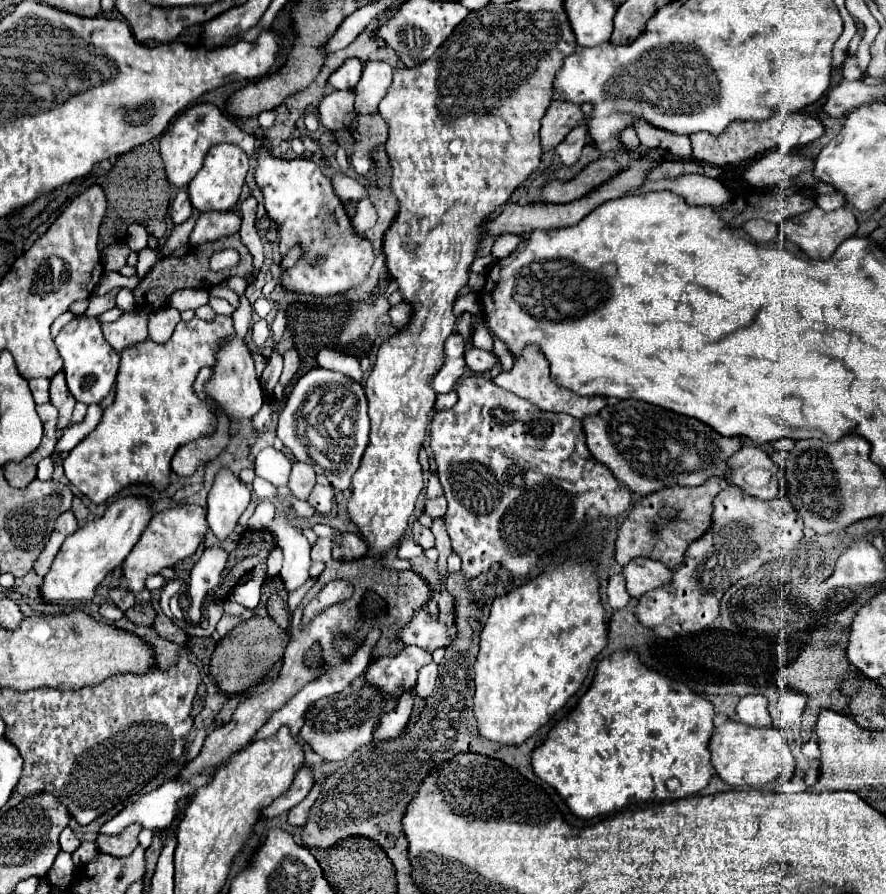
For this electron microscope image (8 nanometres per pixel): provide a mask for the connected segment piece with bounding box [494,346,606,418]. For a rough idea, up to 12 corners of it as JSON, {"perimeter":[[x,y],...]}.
{"perimeter":[[526,346],[494,382],[546,412],[598,414],[602,396],[556,386],[548,358]]}

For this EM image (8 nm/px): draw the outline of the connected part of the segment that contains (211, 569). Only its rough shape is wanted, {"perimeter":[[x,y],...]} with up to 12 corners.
{"perimeter":[[210,546],[190,570],[187,616],[201,621],[208,592],[220,584],[226,550]]}

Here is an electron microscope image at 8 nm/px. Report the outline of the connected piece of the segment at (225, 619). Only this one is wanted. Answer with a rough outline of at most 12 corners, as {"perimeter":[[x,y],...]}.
{"perimeter":[[224,614],[217,624],[217,632],[229,632],[242,621],[242,616]]}

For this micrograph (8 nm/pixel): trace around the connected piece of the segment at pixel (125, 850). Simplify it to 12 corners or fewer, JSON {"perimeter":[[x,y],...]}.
{"perimeter":[[128,826],[118,836],[98,836],[104,854],[124,858],[138,846],[142,826]]}

